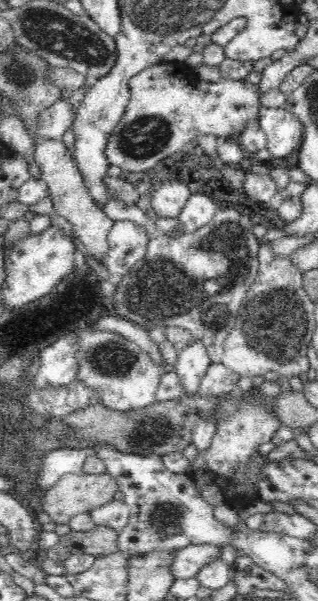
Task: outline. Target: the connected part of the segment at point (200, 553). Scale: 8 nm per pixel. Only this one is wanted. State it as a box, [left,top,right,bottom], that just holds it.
[170,545,220,579]

